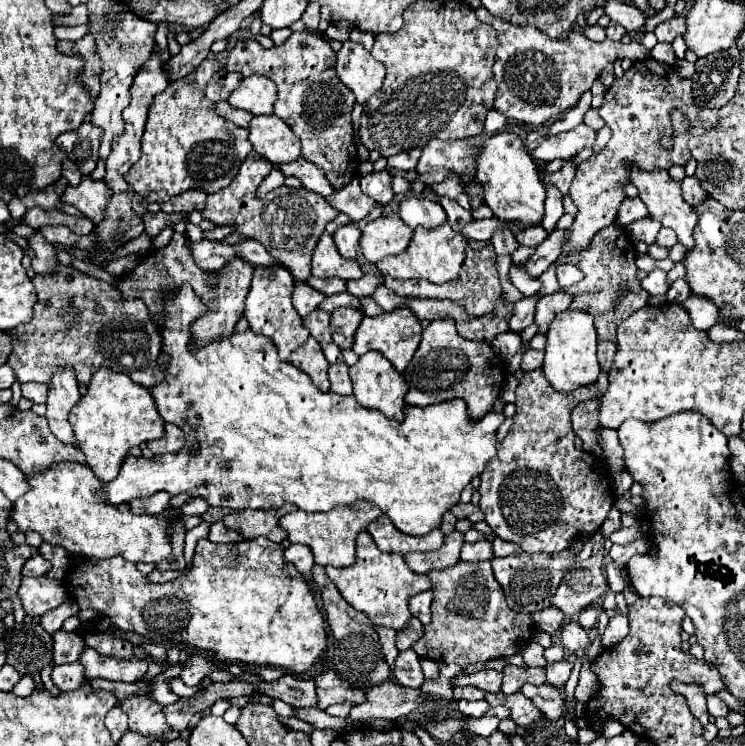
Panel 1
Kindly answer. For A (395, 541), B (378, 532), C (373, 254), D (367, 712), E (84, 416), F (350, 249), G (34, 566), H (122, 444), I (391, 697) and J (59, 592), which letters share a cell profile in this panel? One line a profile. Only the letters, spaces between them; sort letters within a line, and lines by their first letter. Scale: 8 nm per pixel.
A B
C
D I
E H
F
G
J

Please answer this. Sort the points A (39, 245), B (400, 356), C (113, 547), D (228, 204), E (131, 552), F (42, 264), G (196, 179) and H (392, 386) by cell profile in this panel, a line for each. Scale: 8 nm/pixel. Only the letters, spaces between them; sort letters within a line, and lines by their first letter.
A F
B
C E
D
G
H

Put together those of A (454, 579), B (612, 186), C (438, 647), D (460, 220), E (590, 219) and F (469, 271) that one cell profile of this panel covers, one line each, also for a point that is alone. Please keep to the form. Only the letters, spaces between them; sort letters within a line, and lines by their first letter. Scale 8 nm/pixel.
A C
B E
D
F

